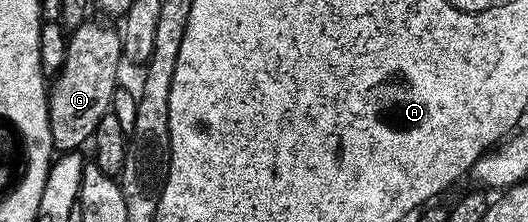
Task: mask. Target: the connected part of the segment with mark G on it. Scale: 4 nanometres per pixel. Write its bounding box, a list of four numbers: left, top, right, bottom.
[49,19,122,151]

